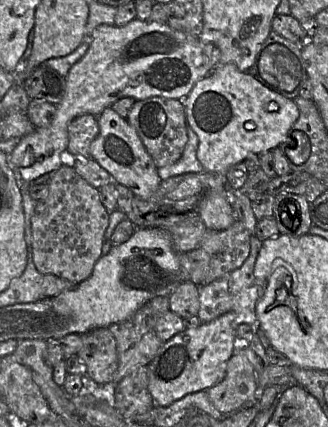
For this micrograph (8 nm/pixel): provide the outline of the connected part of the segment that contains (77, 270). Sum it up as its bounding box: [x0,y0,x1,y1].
[31,164,109,283]

